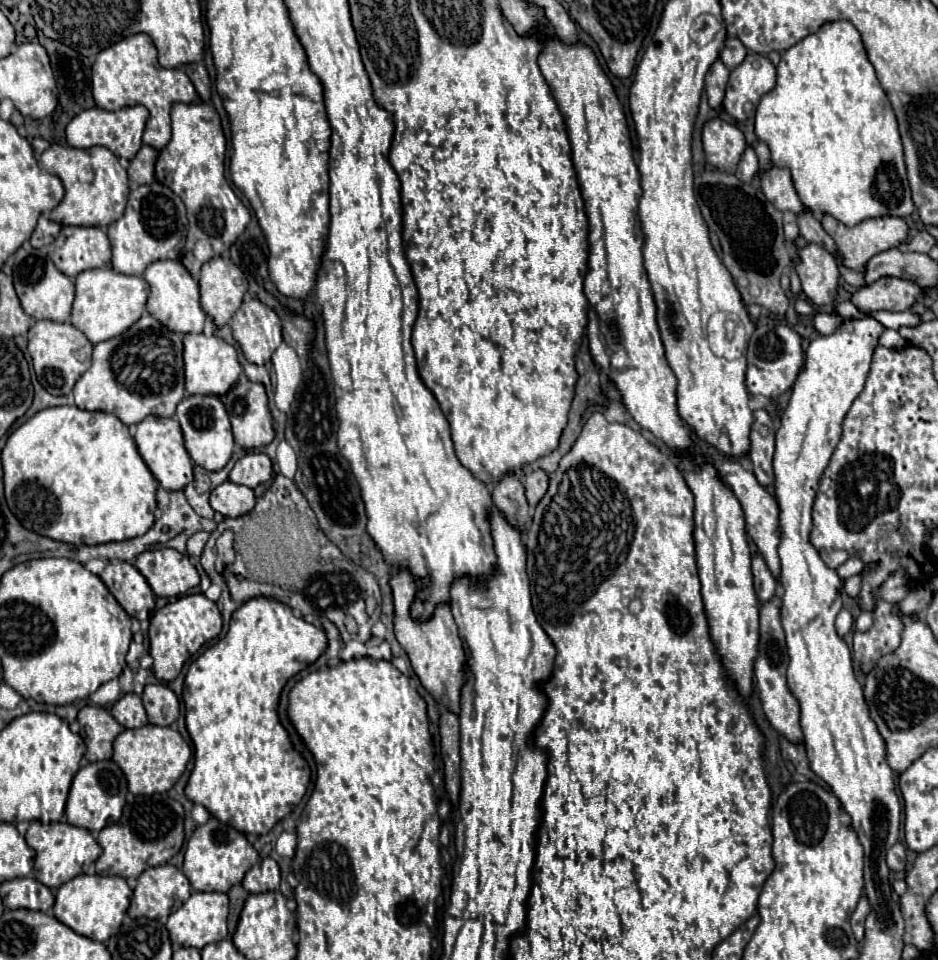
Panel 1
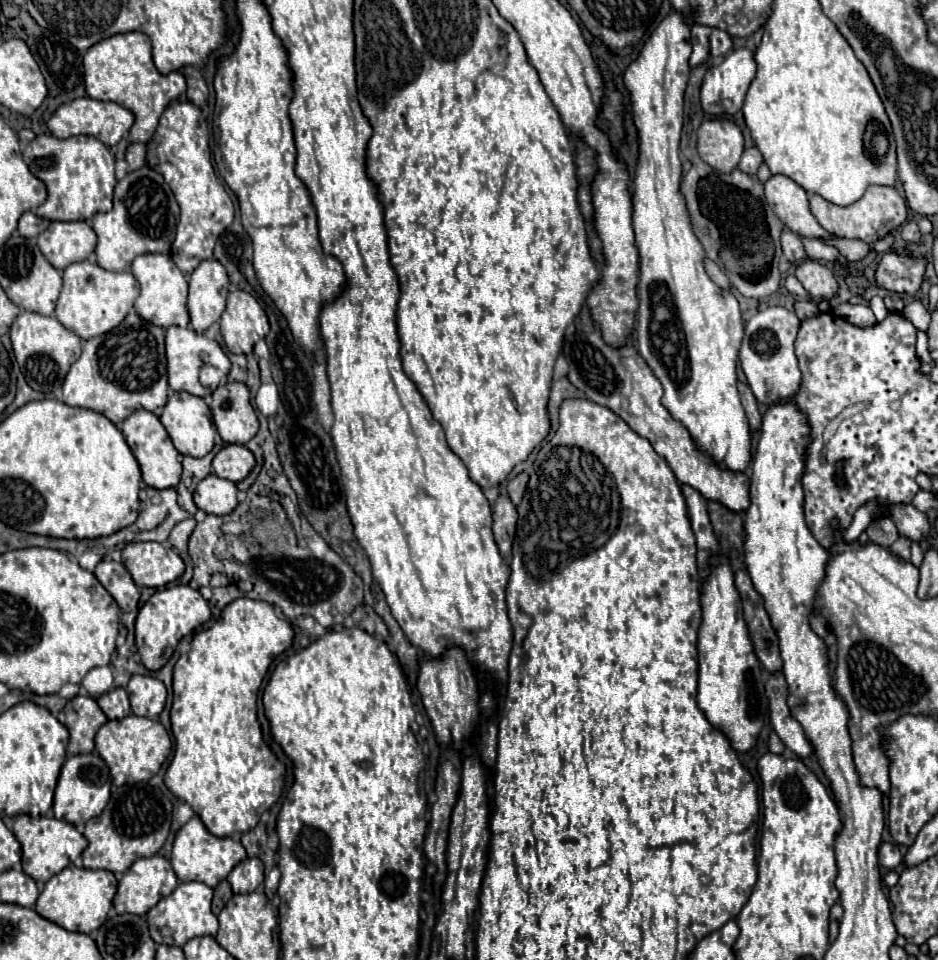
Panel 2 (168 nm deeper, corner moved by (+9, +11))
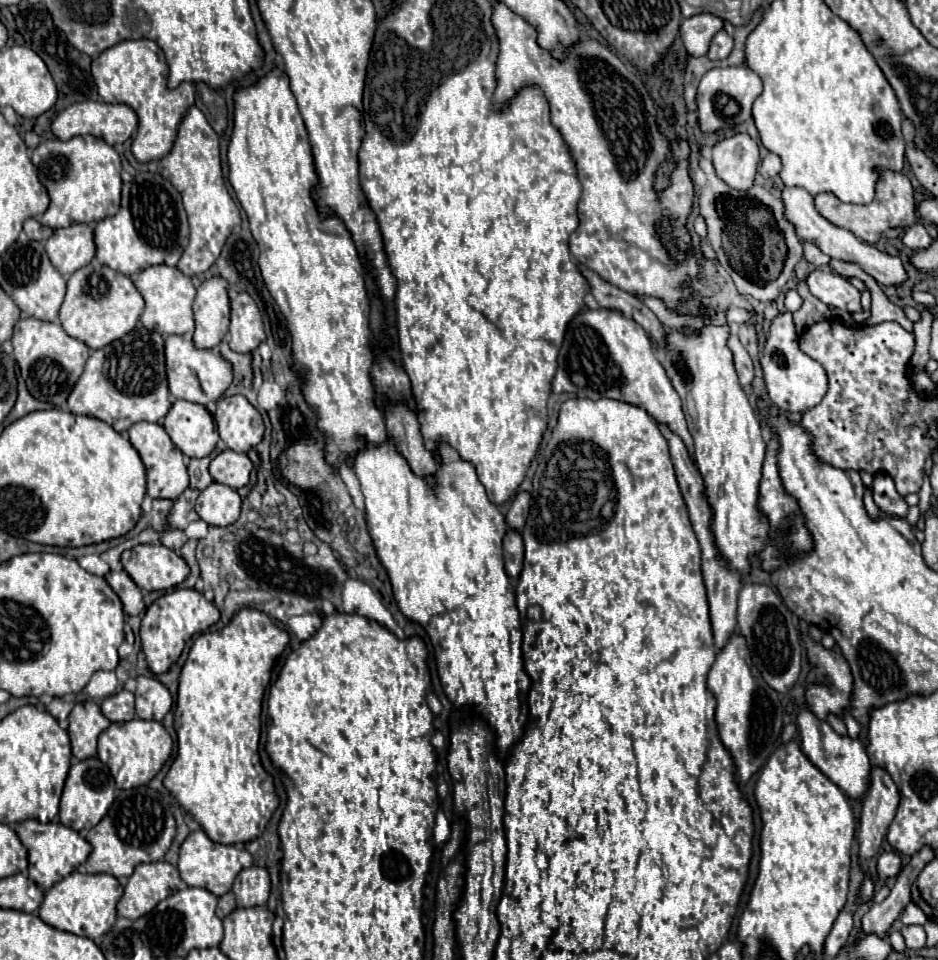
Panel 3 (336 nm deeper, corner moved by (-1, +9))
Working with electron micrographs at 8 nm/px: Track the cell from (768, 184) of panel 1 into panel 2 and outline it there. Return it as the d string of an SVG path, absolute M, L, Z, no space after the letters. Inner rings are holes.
M772 176L764 184L764 190L766 190L768 206L784 222L788 230L792 230L802 238L814 238L814 240L836 238L834 234L824 230L818 224L818 220L812 216L806 190L788 176Z

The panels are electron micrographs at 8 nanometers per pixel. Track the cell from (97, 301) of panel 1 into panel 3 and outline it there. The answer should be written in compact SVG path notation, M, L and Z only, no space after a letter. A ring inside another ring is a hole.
M92 260L88 266L76 270L68 278L66 300L60 308L60 322L72 338L96 350L128 334L136 326L142 310L144 298L134 282L128 276L100 264L98 260Z

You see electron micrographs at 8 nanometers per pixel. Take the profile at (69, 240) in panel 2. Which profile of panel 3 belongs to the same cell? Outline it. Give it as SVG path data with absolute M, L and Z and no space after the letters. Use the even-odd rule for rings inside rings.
M72 224L58 228L46 242L46 254L54 268L64 276L74 274L78 268L92 262L96 256L94 230L90 224Z

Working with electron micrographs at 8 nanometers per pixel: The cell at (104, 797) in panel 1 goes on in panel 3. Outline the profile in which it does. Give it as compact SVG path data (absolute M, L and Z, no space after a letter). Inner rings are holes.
M86 758L76 762L68 772L64 794L60 800L60 822L78 832L94 828L106 816L106 810L112 806L114 788L116 788L114 776L110 774L108 766L102 764L98 758Z

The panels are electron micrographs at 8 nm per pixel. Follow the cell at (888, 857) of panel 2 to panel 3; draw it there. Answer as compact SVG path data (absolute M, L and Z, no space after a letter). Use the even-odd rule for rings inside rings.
M896 850L892 852L884 852L880 858L878 858L878 876L882 878L892 878L896 876L898 872L902 870L902 858Z

